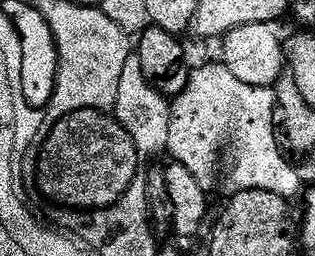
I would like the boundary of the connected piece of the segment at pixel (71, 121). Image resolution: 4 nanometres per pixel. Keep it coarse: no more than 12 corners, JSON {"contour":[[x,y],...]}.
{"contour":[[84,109],[38,154],[44,193],[109,209],[142,158],[107,112]]}

